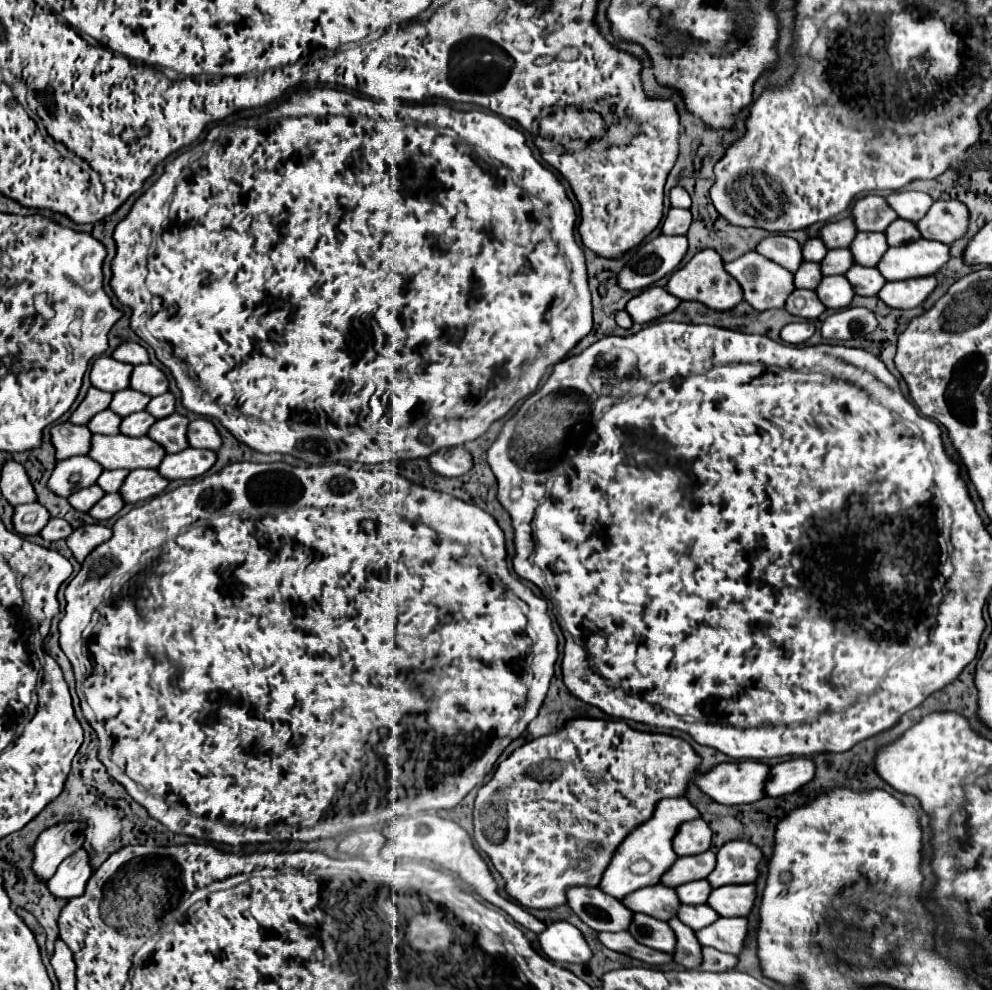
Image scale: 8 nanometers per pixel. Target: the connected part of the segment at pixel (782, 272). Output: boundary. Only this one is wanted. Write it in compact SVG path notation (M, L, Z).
M756 251L746 253L736 261L724 263L724 269L740 283L744 301L750 303L756 311L780 309L786 297L794 291L792 273L758 255Z

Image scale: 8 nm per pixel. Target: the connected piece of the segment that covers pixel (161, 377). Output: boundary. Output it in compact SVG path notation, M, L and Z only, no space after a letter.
M146 363L146 365L136 365L132 369L132 375L130 375L130 387L134 391L140 391L144 395L150 395L150 397L156 397L156 395L162 395L168 391L168 379L166 375L154 367L152 363Z

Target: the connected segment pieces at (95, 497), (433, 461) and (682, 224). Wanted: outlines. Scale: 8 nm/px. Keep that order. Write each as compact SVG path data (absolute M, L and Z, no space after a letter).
M92 485L92 487L86 487L86 489L80 489L76 493L72 493L68 497L68 503L76 509L76 511L90 511L100 499L104 497L104 491L98 487L98 485Z
M462 447L454 449L440 449L428 457L430 469L442 477L460 477L470 471L472 457Z
M670 209L664 219L662 233L664 235L686 235L690 221L692 221L692 215L688 209Z

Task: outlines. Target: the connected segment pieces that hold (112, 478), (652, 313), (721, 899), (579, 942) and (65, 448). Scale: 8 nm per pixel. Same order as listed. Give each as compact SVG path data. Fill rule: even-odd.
M116 469L116 471L102 471L102 475L98 477L98 485L106 491L106 493L116 493L118 489L120 489L120 485L122 485L122 481L126 479L126 475L128 475L130 471L126 471L126 469Z
M648 287L640 295L632 297L626 305L634 323L650 323L662 315L672 313L678 307L680 299L670 295L662 287Z
M724 885L712 891L712 897L708 897L708 905L720 915L720 917L748 917L756 897L754 885Z
M566 921L550 923L538 935L538 943L548 959L558 963L588 963L592 957L582 933Z
M60 423L50 429L50 439L56 449L58 459L86 455L90 451L90 437L92 433L84 425Z

